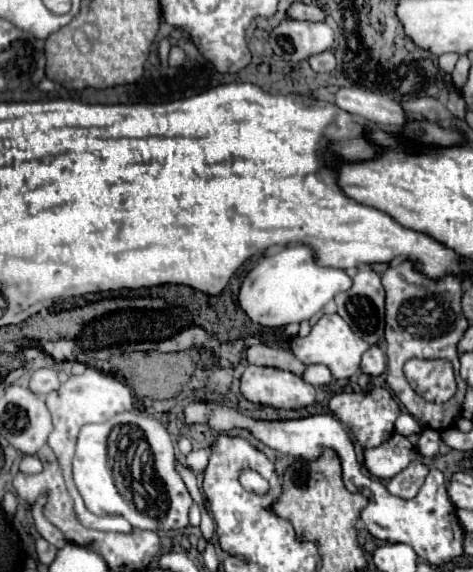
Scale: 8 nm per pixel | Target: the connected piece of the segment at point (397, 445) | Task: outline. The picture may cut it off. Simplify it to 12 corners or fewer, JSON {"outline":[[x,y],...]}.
{"outline":[[399,433],[365,449],[365,467],[391,479],[415,459]]}

